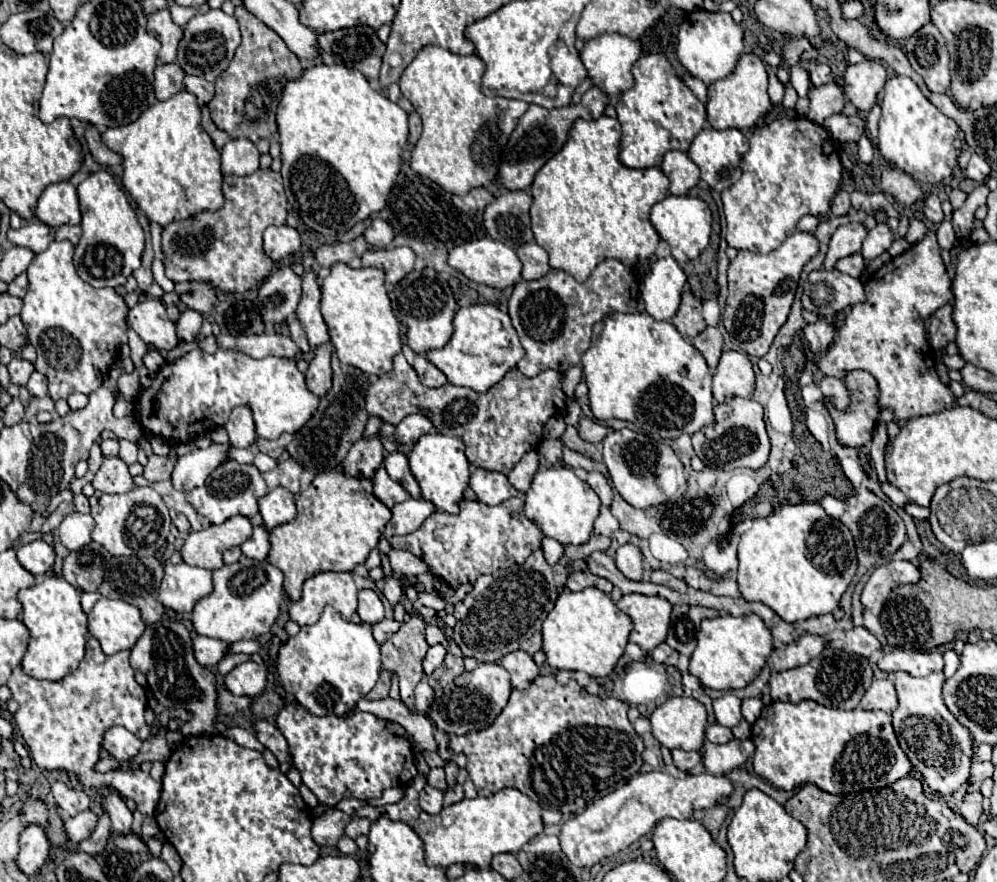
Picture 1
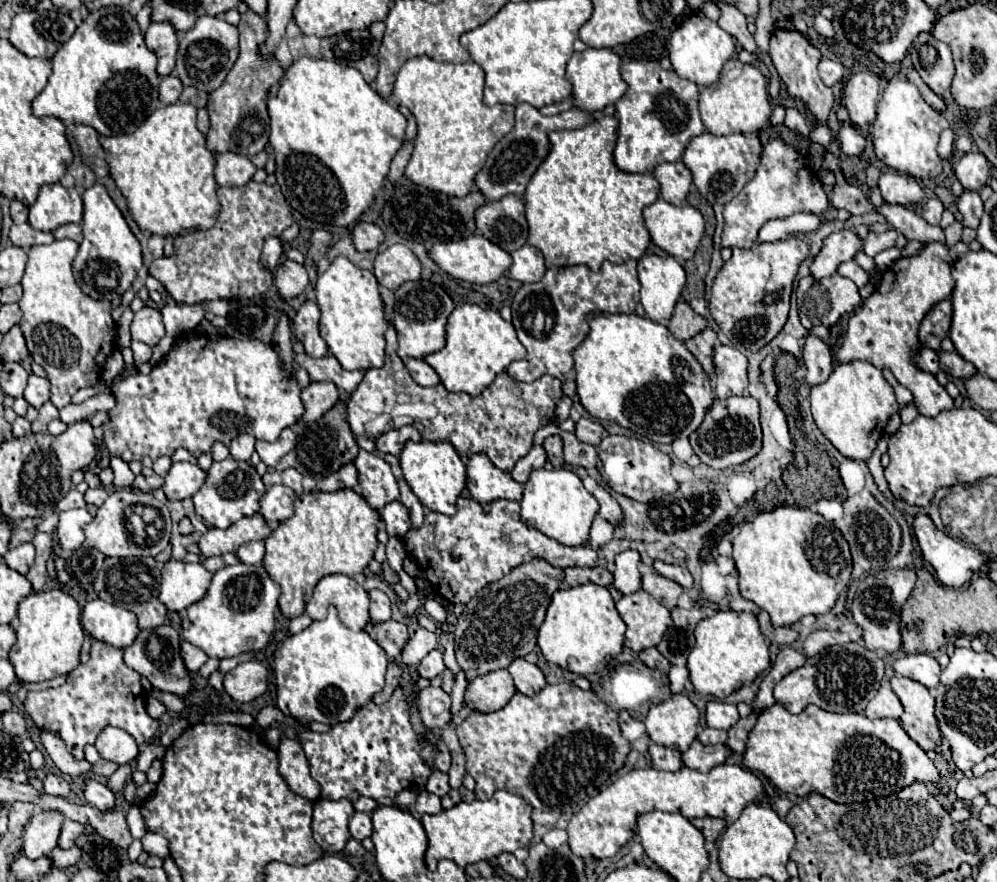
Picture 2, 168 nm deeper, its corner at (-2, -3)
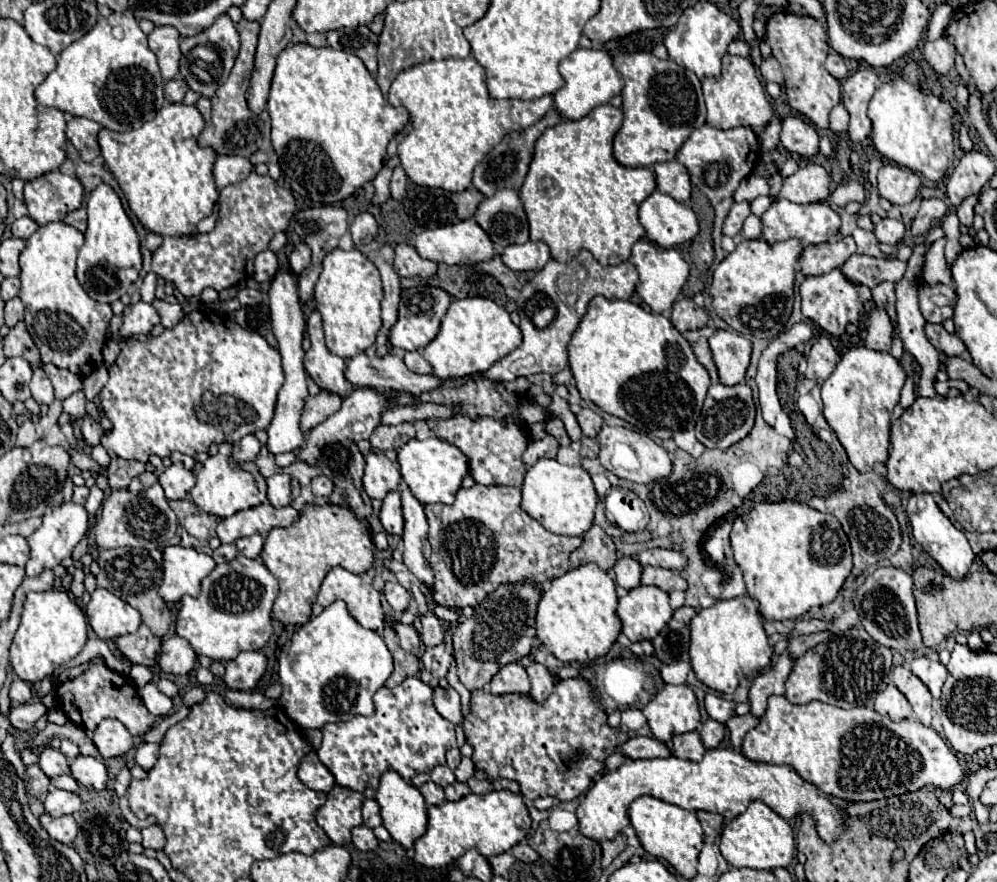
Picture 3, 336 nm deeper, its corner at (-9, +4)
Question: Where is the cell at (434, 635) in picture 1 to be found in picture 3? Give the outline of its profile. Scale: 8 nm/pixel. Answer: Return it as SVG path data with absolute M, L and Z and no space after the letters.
M433 613L421 615L421 625L423 625L421 641L423 641L425 647L435 647L435 645L439 645L443 641L445 629L443 629L443 625L439 623L439 619Z

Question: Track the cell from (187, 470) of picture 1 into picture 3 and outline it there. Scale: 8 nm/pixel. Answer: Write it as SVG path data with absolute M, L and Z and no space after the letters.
M173 463L159 475L159 485L167 499L185 499L195 485L195 473L187 471L181 463Z

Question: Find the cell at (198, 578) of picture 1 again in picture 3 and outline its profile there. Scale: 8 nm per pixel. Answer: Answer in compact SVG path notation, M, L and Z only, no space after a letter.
M169 545L163 549L163 583L159 587L159 595L175 603L183 595L197 597L201 579L207 577L215 567L215 561L197 551L179 545Z

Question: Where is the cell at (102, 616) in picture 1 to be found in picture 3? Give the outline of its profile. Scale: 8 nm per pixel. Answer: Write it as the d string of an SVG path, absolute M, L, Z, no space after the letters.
M101 587L91 593L85 613L95 635L103 641L113 641L115 637L135 633L141 625L141 615L137 609Z

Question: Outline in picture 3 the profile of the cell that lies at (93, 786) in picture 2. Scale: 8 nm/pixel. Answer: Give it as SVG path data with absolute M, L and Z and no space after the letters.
M77 755L69 765L69 775L77 783L81 783L93 791L99 791L107 785L107 769L101 763L101 759L97 759L97 757Z

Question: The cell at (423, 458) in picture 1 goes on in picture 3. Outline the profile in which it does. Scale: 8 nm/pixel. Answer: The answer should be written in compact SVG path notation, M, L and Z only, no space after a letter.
M429 437L423 441L419 441L419 439L407 441L399 449L397 461L399 461L399 473L401 473L403 481L409 485L413 497L423 505L427 505L427 503L451 505L455 501L455 493L461 487L463 477L469 473L467 457L455 445L441 441L437 437Z

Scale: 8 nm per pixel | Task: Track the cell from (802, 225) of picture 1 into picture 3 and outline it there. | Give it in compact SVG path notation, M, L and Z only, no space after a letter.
M749 215L747 221L743 223L743 229L739 231L739 235L743 239L759 239L759 235L761 235L761 219L755 217L755 215Z

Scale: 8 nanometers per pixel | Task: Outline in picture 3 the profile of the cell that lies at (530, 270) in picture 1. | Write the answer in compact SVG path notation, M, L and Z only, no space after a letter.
M543 241L509 245L501 255L501 261L513 271L539 271L549 259L551 259L549 247Z

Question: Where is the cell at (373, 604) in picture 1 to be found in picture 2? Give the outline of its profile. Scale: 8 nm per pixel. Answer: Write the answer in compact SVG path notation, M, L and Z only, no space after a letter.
M370 590L370 618L372 622L390 620L390 600L382 590Z

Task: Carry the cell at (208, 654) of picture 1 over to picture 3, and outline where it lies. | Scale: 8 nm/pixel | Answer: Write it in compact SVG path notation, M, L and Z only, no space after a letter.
M169 637L163 639L163 645L155 657L155 665L159 671L163 673L171 673L171 675L185 675L193 669L197 657L195 651L191 649L191 645L183 639L183 637Z

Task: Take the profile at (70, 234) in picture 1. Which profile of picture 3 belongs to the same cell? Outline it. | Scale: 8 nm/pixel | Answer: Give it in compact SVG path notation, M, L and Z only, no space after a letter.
M79 207L79 209L71 211L71 213L67 213L63 221L65 221L65 223L69 223L69 225L73 225L75 229L79 229L81 233L87 229L87 213L85 213L85 209L83 209L83 207Z

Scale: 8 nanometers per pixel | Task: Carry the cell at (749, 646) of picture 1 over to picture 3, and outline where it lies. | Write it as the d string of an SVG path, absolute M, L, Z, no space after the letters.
M747 595L717 601L707 609L699 609L689 623L689 629L689 657L695 677L719 693L731 695L737 689L741 677L761 671L771 663L773 649L767 643L767 633L761 625L757 603Z

